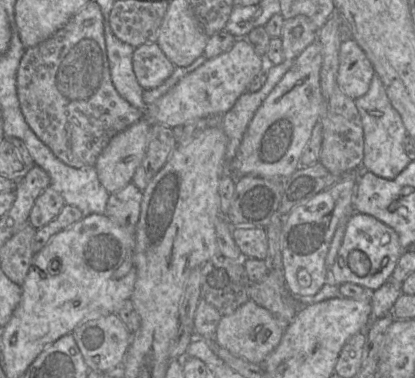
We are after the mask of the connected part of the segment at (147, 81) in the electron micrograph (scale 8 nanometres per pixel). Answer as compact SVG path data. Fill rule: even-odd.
M156 42L134 48L132 63L137 81L144 90L161 85L175 69Z

